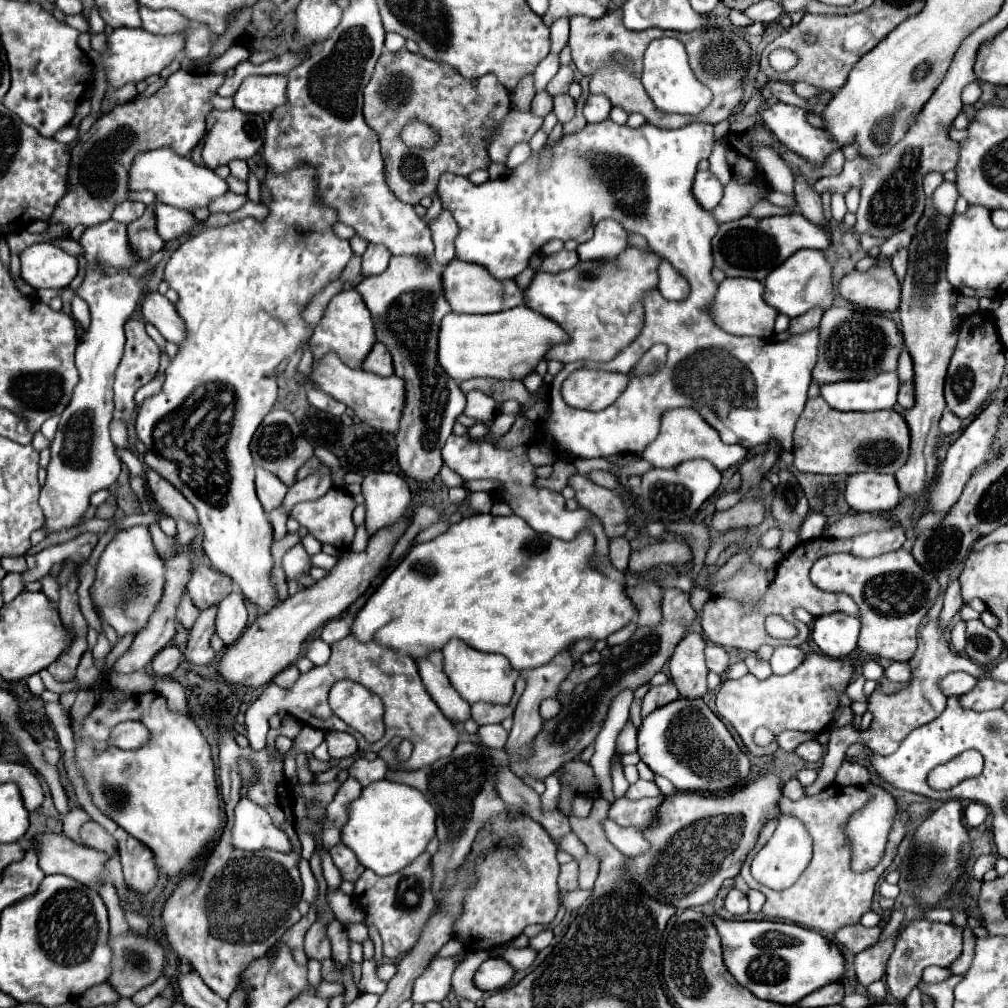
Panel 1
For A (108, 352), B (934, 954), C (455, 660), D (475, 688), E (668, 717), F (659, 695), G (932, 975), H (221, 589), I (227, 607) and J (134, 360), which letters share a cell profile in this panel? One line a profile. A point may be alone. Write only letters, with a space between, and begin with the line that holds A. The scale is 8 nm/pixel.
A
B
C D
E
F
G
H
I
J

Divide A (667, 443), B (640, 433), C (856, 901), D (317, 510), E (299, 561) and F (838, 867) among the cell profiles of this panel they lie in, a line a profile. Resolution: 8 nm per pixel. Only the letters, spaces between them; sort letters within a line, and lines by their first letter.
A
B
C F
D
E

